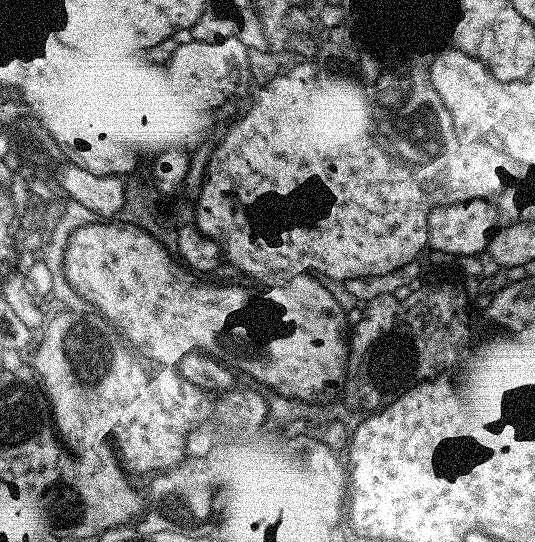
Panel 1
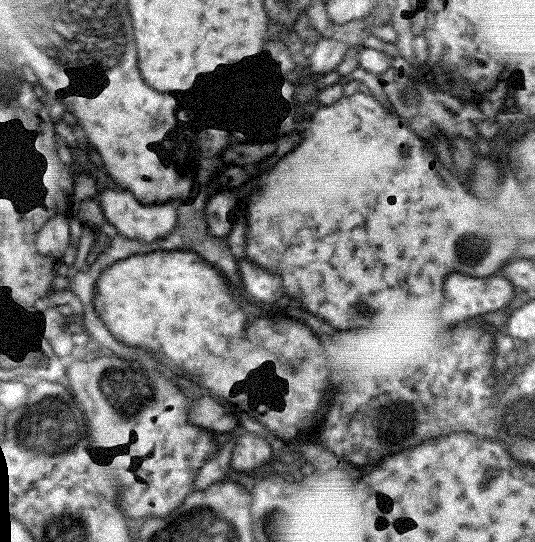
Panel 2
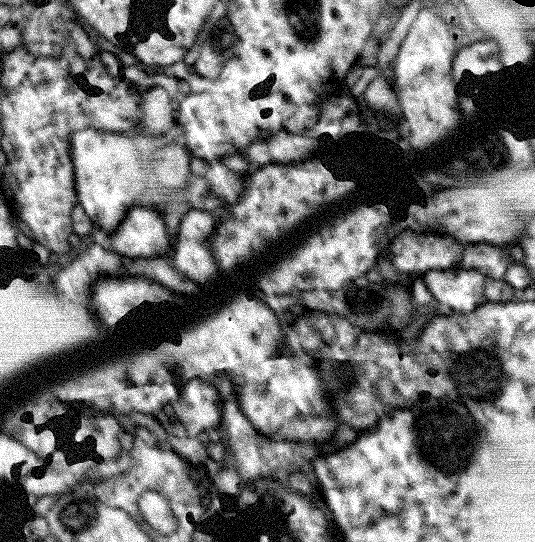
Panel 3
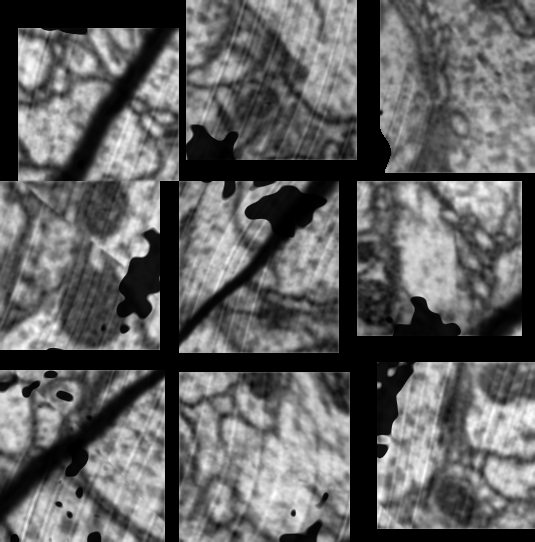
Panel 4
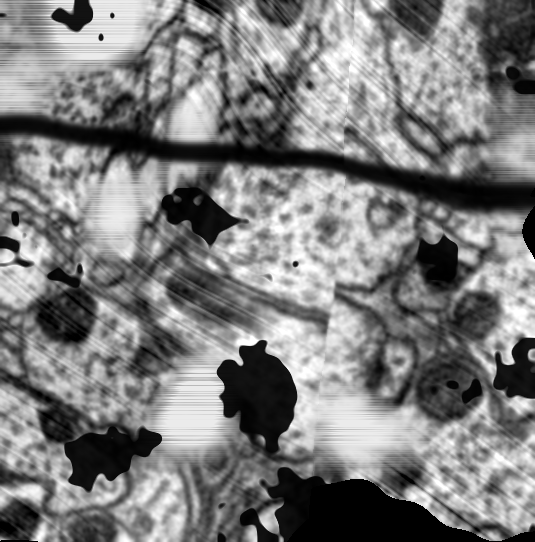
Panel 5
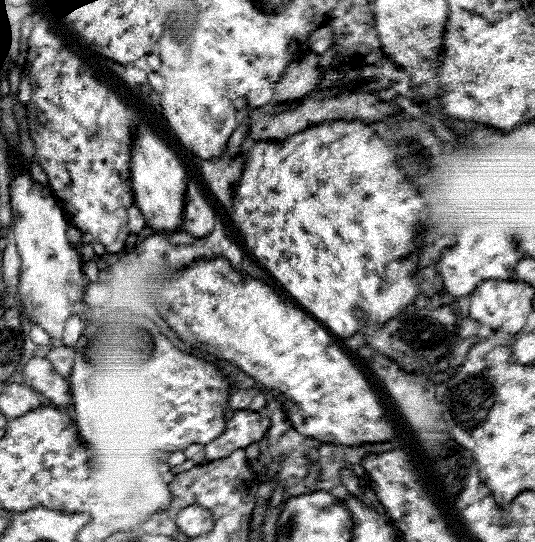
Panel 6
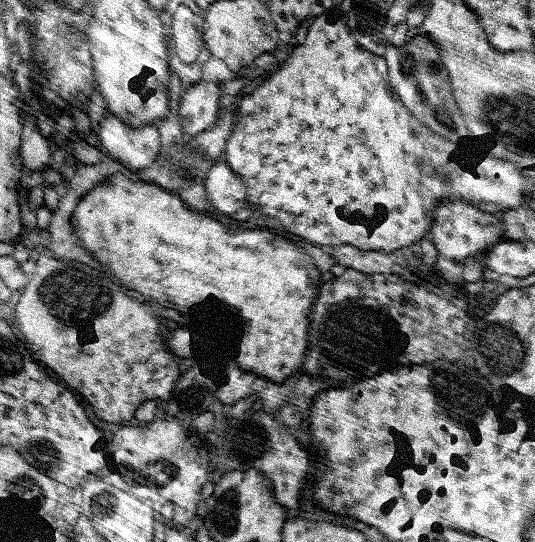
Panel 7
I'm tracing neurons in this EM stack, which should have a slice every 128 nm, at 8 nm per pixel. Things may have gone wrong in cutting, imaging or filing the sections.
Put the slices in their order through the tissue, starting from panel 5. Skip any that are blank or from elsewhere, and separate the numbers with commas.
5, 4, 6, 3, 7, 1, 2

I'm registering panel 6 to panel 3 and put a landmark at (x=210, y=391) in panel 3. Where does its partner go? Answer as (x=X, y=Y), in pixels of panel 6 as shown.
(x=254, y=412)

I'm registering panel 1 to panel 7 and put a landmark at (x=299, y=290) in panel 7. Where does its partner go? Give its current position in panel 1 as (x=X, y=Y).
(x=343, y=329)

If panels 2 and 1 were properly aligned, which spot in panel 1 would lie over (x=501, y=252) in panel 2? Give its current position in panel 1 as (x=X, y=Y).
(x=481, y=179)

